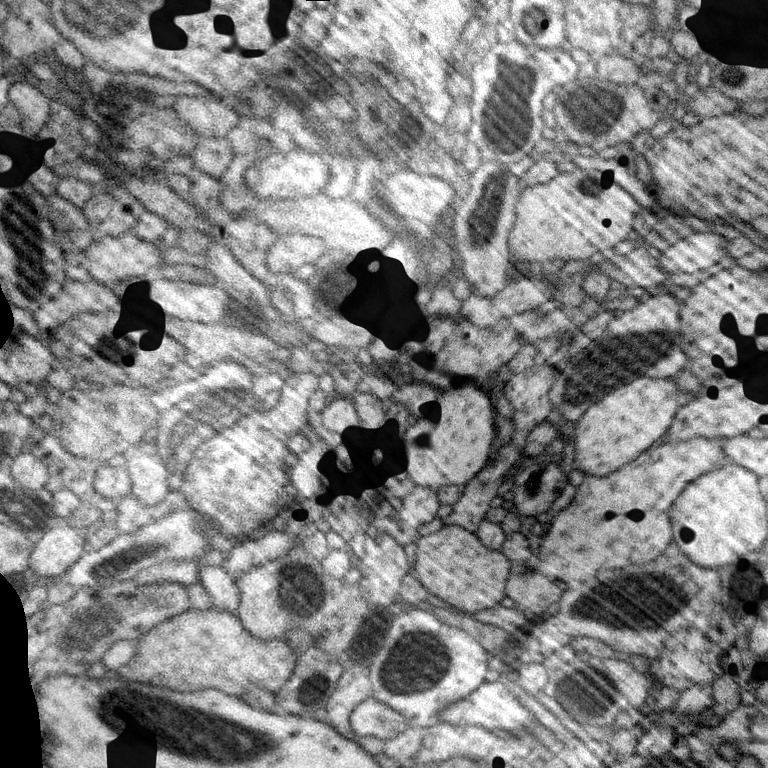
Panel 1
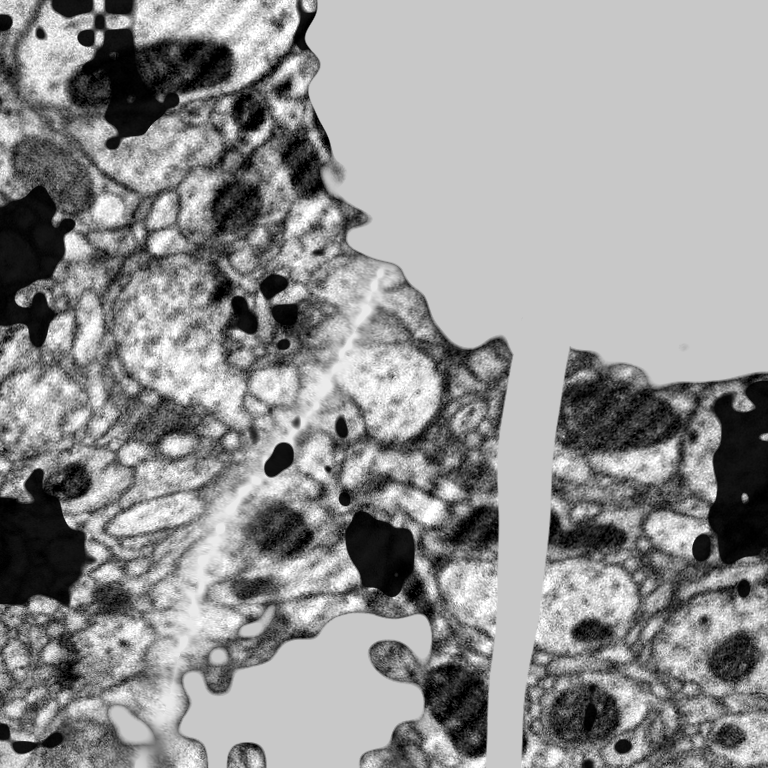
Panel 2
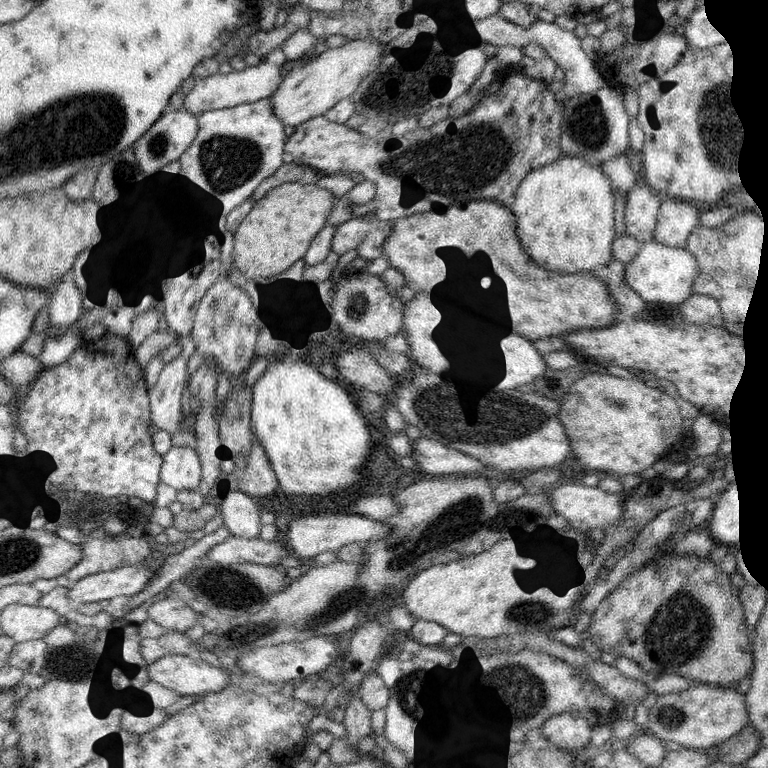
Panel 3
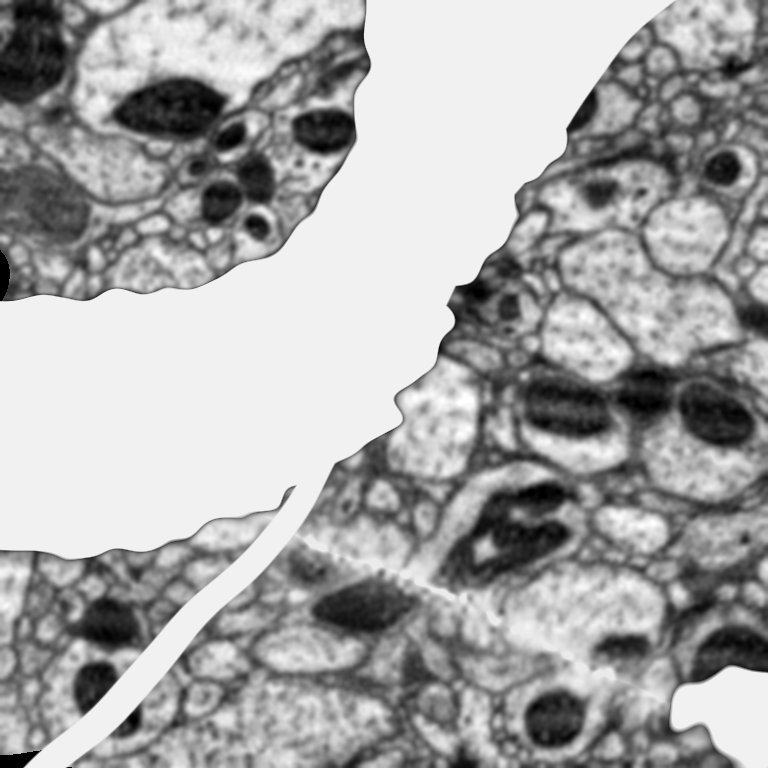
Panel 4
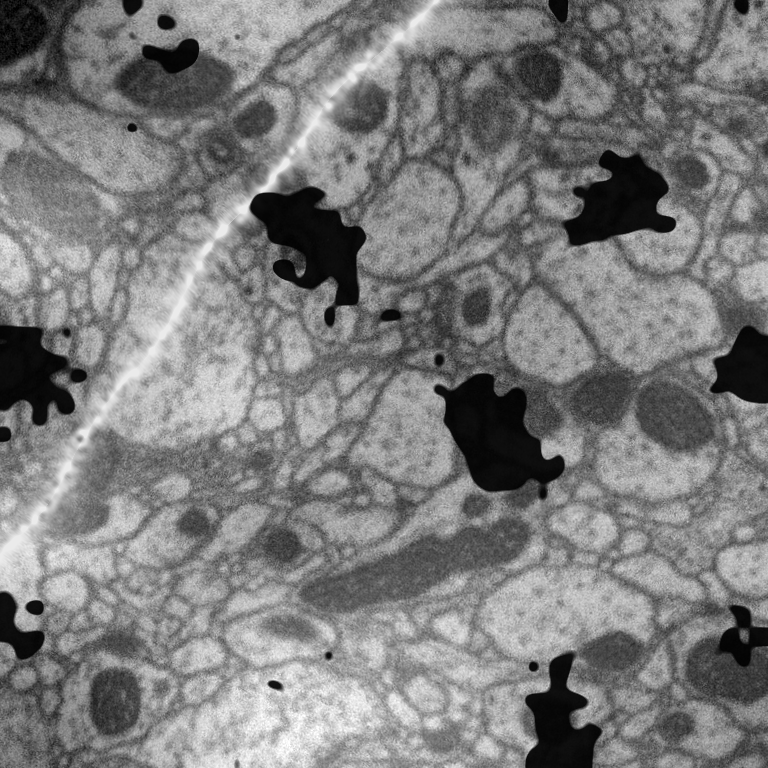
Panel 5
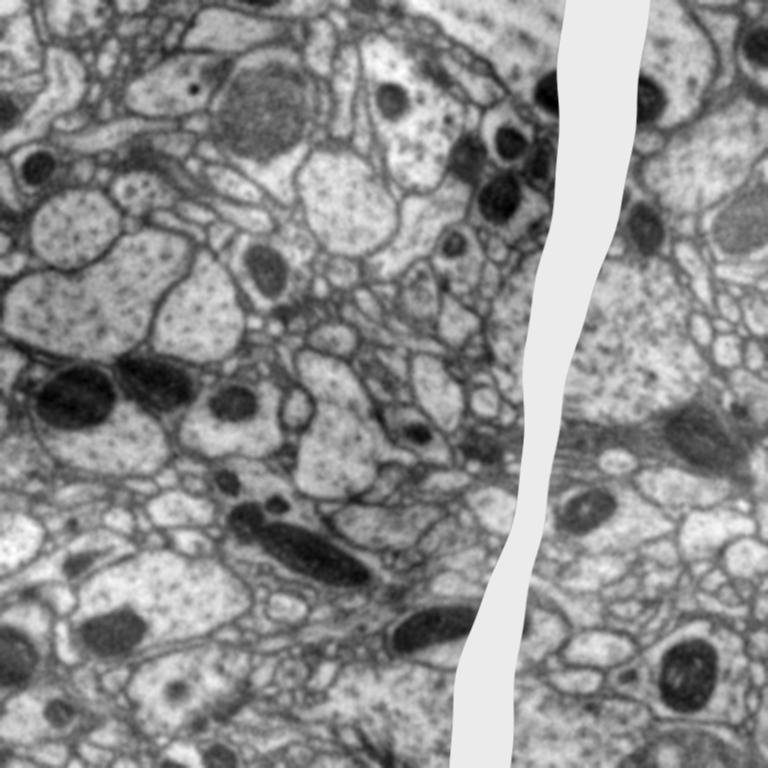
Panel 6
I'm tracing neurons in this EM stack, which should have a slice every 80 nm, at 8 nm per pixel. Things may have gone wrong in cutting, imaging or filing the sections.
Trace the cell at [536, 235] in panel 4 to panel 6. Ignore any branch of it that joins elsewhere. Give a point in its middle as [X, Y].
[231, 183]

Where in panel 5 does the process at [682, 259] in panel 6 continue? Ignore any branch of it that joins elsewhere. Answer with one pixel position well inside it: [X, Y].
[103, 280]

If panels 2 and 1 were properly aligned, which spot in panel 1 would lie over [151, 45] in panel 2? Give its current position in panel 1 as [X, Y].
[208, 762]

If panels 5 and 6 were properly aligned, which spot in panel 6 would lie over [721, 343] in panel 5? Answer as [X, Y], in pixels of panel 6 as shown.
[14, 332]

